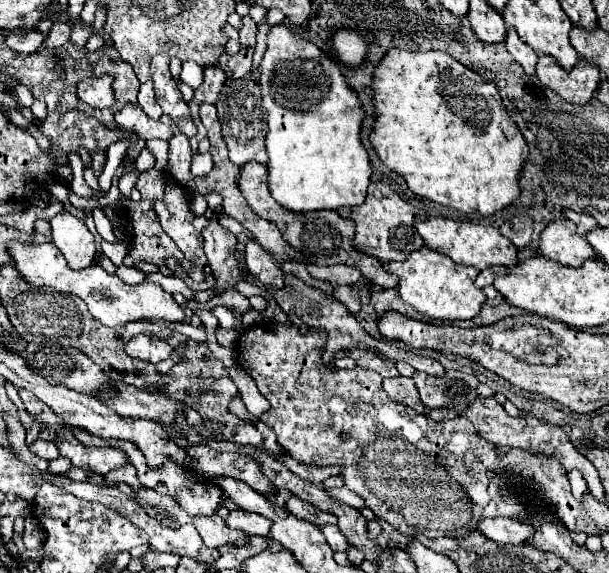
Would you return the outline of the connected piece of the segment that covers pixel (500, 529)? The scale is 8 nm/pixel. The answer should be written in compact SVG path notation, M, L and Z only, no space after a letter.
M482 519L478 531L496 543L524 545L534 535L534 525L516 519Z

